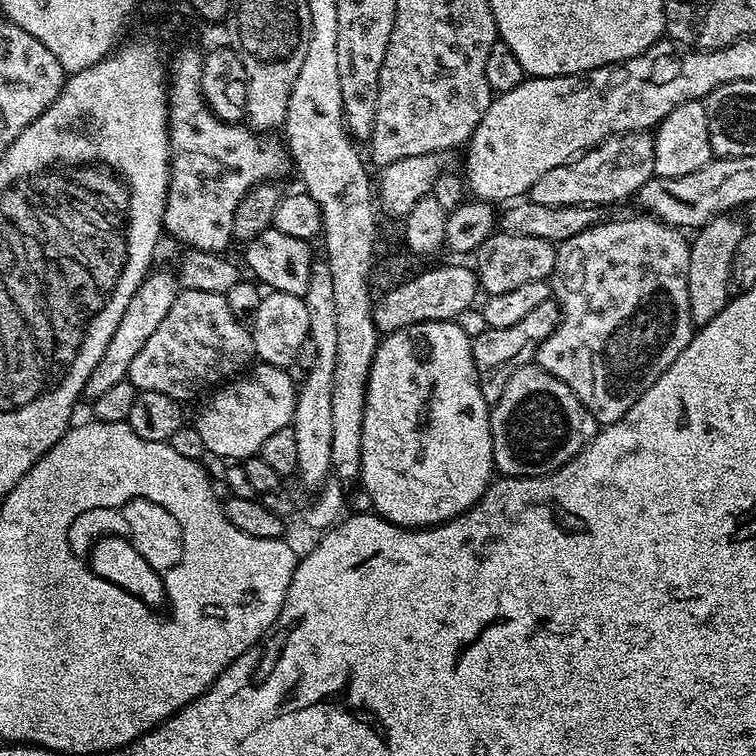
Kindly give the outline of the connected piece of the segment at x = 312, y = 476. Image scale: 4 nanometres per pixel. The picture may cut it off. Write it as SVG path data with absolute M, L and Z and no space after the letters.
M316 260L312 263L310 285L303 296L308 309L308 335L317 349L317 361L305 371L304 382L299 385L295 404L295 414L291 428L295 430L297 439L297 477L301 482L312 488L321 487L332 470L332 389L334 387L334 371L338 354L338 322L335 321L334 282L331 281L327 261Z

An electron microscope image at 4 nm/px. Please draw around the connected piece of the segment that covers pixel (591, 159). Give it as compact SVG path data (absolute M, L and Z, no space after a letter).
M625 132L609 136L594 148L575 157L571 163L546 170L530 189L530 198L546 206L574 206L591 204L605 206L615 200L635 197L643 184L655 175L653 135L648 132Z

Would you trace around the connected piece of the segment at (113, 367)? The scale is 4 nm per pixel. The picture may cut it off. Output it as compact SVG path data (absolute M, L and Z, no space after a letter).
M149 271L148 275L144 277L144 281L138 286L138 290L134 290L134 298L130 298L130 306L126 306L126 314L122 314L122 322L118 322L118 330L114 330L114 338L110 338L110 342L106 346L106 354L102 354L98 366L94 366L83 393L89 401L96 400L98 394L110 390L110 386L126 379L130 370L130 362L134 362L138 350L142 350L142 346L146 346L150 334L154 334L154 330L158 330L158 325L162 323L162 318L166 318L170 306L174 306L174 298L178 291L178 281L175 275L171 271L156 271Z

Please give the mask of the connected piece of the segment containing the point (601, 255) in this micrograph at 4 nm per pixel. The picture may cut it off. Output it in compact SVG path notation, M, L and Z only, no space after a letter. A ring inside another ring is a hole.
M647 214L639 215L628 216L625 220L601 219L599 224L590 226L590 230L582 230L582 234L574 234L574 238L566 238L558 245L550 280L554 285L554 299L560 305L560 320L557 322L555 330L543 337L545 340L541 342L540 349L537 350L536 357L534 357L535 363L542 370L546 370L551 376L557 376L562 382L566 382L566 386L570 386L570 390L574 390L576 397L590 410L590 414L600 426L618 422L620 412L618 407L616 408L616 396L620 396L624 392L623 407L632 408L634 402L638 402L638 398L642 398L642 394L646 394L646 390L650 390L650 386L654 386L654 382L658 382L658 378L672 365L674 358L678 358L678 354L682 354L682 350L692 341L694 331L690 318L690 294L688 293L689 237L681 229L671 228L669 224L664 224L661 220ZM576 280L604 280L604 292L580 292L580 284Z

